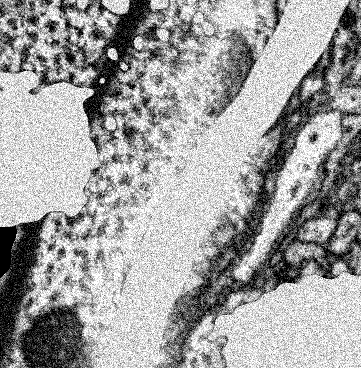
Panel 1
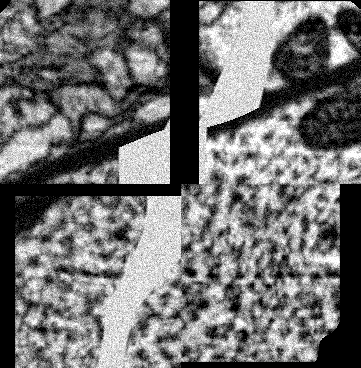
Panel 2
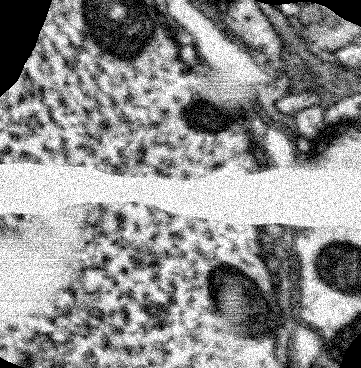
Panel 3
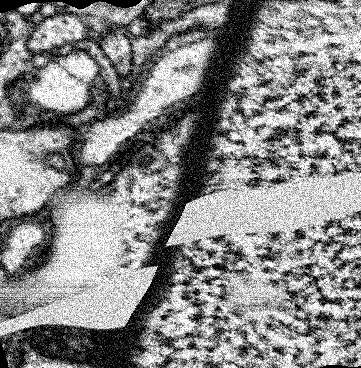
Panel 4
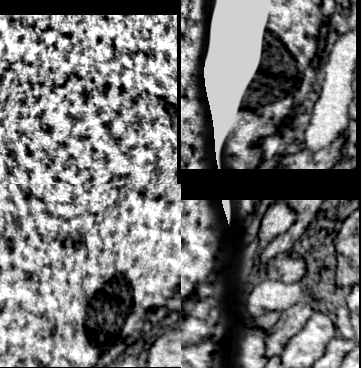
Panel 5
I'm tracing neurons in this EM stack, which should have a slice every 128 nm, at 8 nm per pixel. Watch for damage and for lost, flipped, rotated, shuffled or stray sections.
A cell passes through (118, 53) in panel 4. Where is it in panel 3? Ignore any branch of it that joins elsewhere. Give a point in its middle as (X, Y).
(290, 104)

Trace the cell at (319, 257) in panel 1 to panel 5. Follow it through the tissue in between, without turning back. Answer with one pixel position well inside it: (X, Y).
(269, 295)

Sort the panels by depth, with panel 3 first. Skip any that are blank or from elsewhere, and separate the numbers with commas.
3, 2, 5, 1, 4

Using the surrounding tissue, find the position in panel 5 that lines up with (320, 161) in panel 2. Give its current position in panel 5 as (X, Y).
(109, 252)

